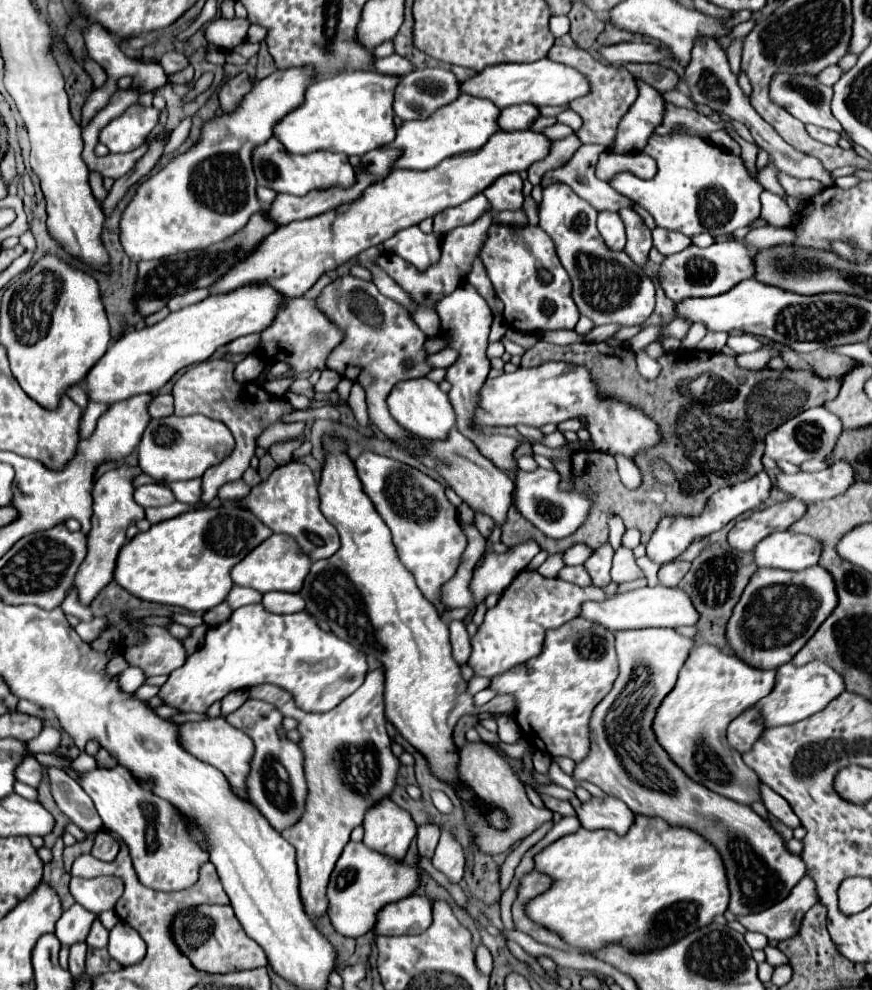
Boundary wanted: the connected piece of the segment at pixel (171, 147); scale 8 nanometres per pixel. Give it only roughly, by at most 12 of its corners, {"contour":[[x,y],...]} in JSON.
{"contour":[[186,117],[170,134],[162,156],[173,153],[186,140],[192,125]]}

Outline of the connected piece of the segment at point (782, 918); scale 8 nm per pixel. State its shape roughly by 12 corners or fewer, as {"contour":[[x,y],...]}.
{"contour":[[805,875],[789,897],[767,911],[739,917],[747,931],[769,941],[797,935],[805,913],[819,901]]}

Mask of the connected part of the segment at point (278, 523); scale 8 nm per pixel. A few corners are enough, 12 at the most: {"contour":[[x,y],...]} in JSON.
{"contour":[[305,463],[279,465],[241,507],[313,561],[339,549]]}

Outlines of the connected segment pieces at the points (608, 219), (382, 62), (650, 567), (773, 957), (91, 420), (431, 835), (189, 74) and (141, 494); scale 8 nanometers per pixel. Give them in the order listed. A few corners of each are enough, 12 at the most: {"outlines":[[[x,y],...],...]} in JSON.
{"outlines":[[[599,213],[597,229],[611,251],[625,249],[617,213]],[[393,53],[373,63],[379,73],[403,77],[413,63]],[[647,557],[637,559],[643,569],[647,583],[657,585],[659,565]],[[765,947],[771,967],[785,965],[785,955],[775,947]],[[89,401],[81,417],[81,437],[95,431],[97,419],[107,411],[105,403]],[[433,823],[417,827],[417,849],[433,855],[441,829]],[[191,65],[167,75],[171,83],[187,83],[194,77],[194,69]],[[163,485],[135,489],[141,507],[161,507],[173,503],[173,493]]]}

